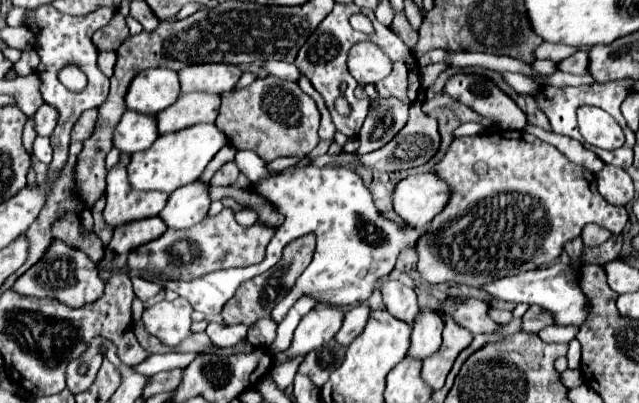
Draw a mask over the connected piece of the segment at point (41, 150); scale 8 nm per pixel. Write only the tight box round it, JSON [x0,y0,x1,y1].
[33,137,52,163]

